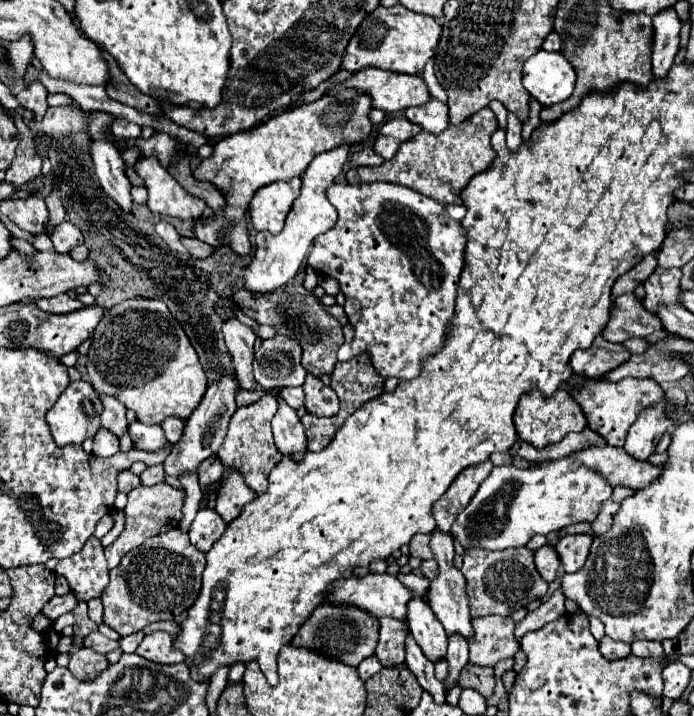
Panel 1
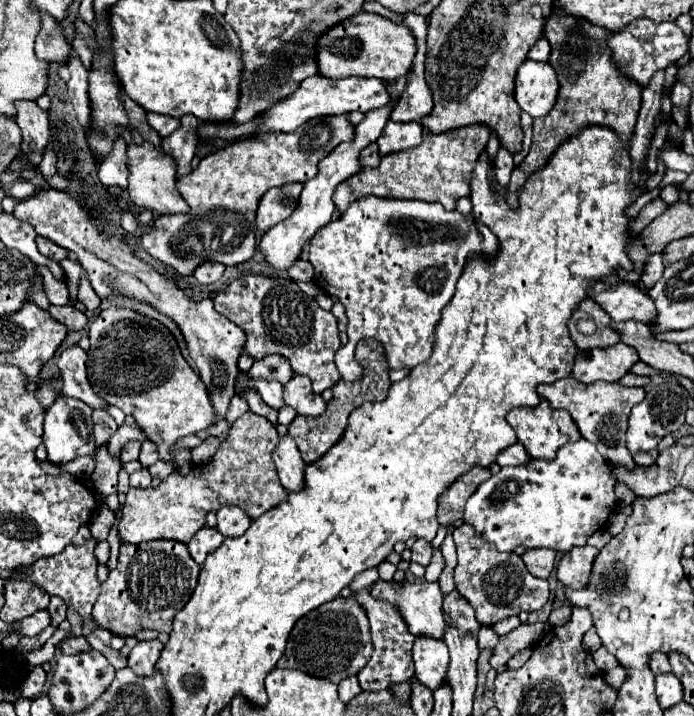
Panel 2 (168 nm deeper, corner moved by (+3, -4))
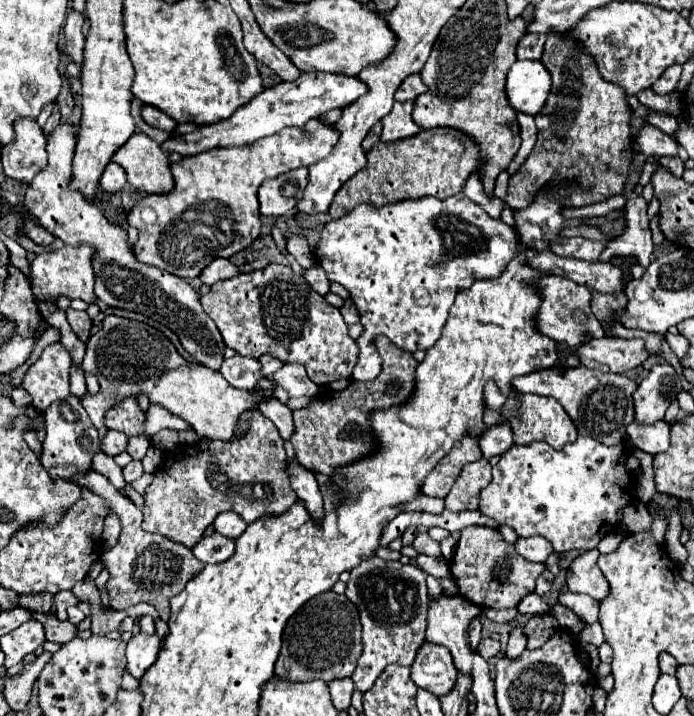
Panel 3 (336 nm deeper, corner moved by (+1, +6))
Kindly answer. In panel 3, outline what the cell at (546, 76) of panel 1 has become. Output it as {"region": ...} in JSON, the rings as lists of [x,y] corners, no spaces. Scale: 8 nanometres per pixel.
{"region":[[[516,60],[506,78],[506,94],[516,112],[538,114],[546,104],[552,78],[540,60]]]}

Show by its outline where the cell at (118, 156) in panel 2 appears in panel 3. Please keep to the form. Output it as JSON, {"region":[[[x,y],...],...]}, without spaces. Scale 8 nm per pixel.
{"region":[[[110,162],[100,178],[100,186],[106,192],[118,192],[124,188],[124,184],[126,184],[126,170],[120,164]]]}

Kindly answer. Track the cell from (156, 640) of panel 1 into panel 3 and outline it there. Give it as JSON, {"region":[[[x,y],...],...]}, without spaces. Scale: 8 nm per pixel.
{"region":[[[156,634],[132,636],[132,640],[128,642],[128,648],[126,648],[126,660],[128,660],[126,668],[134,678],[140,680],[144,676],[144,672],[156,662],[160,644],[162,644],[162,640]]]}

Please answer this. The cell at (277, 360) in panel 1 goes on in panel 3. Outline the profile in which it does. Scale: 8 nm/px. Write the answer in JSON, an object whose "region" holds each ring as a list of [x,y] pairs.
{"region":[[[266,354],[266,356],[258,358],[258,360],[262,362],[262,374],[266,374],[266,378],[272,378],[272,376],[274,376],[274,372],[276,372],[276,370],[280,370],[280,368],[284,366],[284,362],[282,362],[282,360],[278,360],[278,358],[274,358],[272,354]]]}

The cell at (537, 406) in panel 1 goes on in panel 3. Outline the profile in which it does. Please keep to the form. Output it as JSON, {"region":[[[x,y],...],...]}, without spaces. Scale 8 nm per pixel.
{"region":[[[522,394],[522,404],[510,418],[510,426],[516,444],[546,442],[552,448],[562,448],[578,436],[566,410],[554,398],[536,394]]]}

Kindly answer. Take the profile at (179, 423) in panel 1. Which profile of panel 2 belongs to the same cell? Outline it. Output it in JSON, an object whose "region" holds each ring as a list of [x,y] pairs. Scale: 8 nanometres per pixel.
{"region":[[[150,440],[142,442],[142,450],[140,450],[140,456],[138,456],[138,462],[142,464],[142,468],[148,468],[148,466],[152,466],[156,460],[158,460],[156,446],[154,446]]]}

